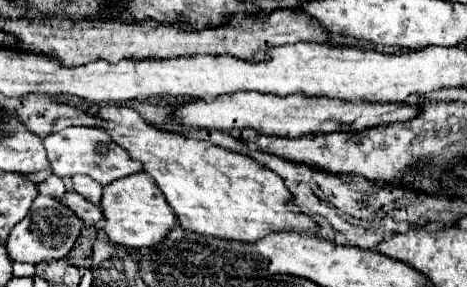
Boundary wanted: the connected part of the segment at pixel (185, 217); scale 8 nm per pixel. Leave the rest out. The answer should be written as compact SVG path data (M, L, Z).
M78 104L78 108L100 118L104 122L100 128L110 136L110 142L124 148L132 160L144 164L146 174L154 178L184 230L242 242L254 242L268 232L282 230L316 234L316 224L308 216L290 210L290 192L286 192L280 176L250 156L156 128L134 108L86 104Z

